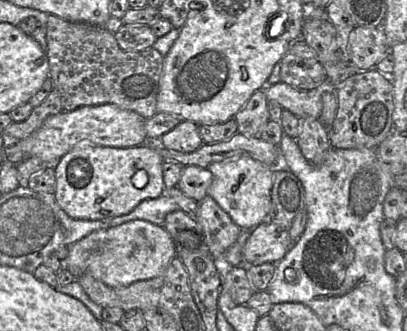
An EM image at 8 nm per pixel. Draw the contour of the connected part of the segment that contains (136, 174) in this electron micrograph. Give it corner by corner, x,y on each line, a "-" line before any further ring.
149,144
125,148
78,145
54,168
54,195
60,207
74,219
101,220
128,214
143,200
165,193
163,163
161,154

